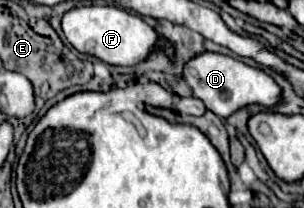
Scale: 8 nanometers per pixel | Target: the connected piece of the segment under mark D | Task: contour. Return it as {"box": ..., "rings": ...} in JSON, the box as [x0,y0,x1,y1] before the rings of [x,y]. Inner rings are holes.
{"box":[185,53,283,119],"rings":[[[203,53],[191,59],[185,65],[185,81],[193,89],[193,95],[199,97],[209,111],[221,115],[223,119],[247,105],[261,105],[265,109],[273,109],[283,101],[283,91],[269,73],[219,53]],[[219,105],[229,105],[229,107],[219,107]]]}

